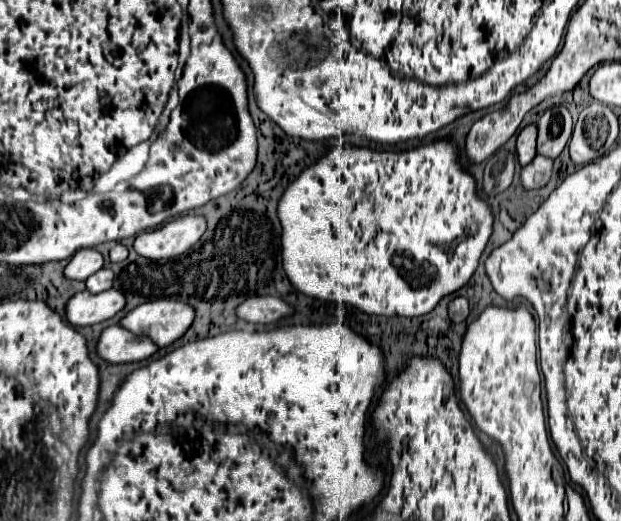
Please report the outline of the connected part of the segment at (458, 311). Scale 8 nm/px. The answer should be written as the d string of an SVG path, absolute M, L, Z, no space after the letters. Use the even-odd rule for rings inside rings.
M456 296L448 302L448 316L452 322L462 322L468 316L468 300L464 296Z

